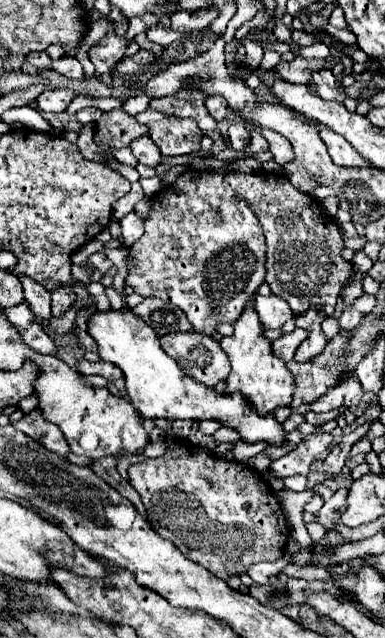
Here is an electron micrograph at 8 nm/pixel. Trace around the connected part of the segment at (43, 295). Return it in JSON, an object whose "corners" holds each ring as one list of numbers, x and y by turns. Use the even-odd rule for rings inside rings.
{"corners":[[19,276,19,282,23,284,25,300,29,302,31,310,41,320,49,320,51,318,51,294,41,284,37,284,35,280,31,280,29,276]]}

